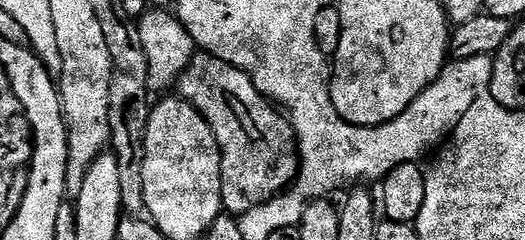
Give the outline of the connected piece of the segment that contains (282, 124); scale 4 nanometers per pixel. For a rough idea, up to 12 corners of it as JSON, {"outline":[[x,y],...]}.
{"outline":[[197,52],[175,84],[210,124],[239,216],[300,173],[287,113]]}

